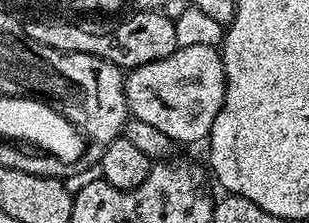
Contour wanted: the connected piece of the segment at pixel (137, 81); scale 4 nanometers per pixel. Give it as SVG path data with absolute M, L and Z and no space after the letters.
M211 45L177 47L167 58L132 69L125 77L125 97L132 119L155 126L169 140L178 145L204 141L225 101L225 67L220 51Z

